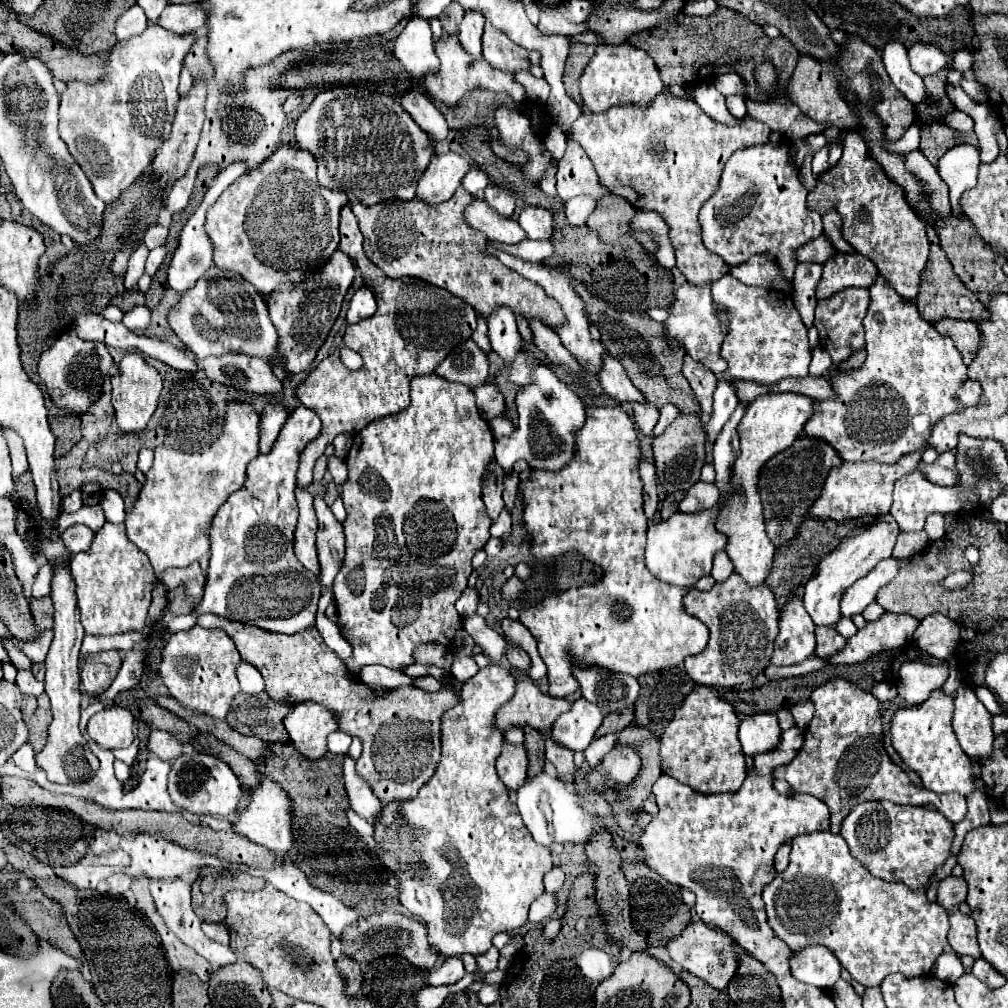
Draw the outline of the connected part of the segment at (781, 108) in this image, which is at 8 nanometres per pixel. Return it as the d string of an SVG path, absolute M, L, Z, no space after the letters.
M780 96L770 102L760 102L760 104L756 104L754 100L746 100L746 106L752 118L768 124L772 132L780 132L780 134L786 128L790 128L792 120L796 120L796 116L800 114L800 108L796 108L796 104L792 104L786 96Z

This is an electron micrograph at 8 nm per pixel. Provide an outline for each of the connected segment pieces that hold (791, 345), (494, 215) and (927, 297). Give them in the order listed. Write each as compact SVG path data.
M728 274L712 284L712 296L720 306L720 320L730 322L730 332L722 344L722 354L728 362L728 376L736 380L754 380L760 384L776 384L782 378L808 376L812 356L810 344L806 326L792 302L790 292L744 286Z
M484 198L472 200L466 212L466 220L472 228L482 230L488 240L496 240L502 244L518 244L526 238L524 228L516 220L500 216L492 206L488 206Z
M926 222L926 230L928 230L928 240L930 240L930 258L926 262L926 270L922 276L922 286L920 286L920 296L916 298L916 306L918 312L924 320L928 320L930 324L942 320L942 318L956 318L956 320L988 320L986 308L976 300L976 296L972 296L972 292L968 292L968 288L964 288L964 284L960 284L958 276L952 272L952 266L948 264L948 258L944 256L944 250L938 244L938 236L934 232L934 228Z

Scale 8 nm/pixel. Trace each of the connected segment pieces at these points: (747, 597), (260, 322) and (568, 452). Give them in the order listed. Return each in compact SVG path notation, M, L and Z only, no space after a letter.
M734 572L728 580L716 582L708 592L690 588L682 602L684 610L710 630L706 650L686 658L686 672L696 684L712 688L750 684L764 672L764 668L770 664L774 638L778 632L778 604L770 586L750 586Z
M210 266L196 286L184 292L184 296L180 296L180 300L172 306L168 312L168 324L184 346L200 360L206 356L244 352L260 356L272 362L278 372L284 372L282 362L274 362L278 334L274 324L270 324L264 298L240 274Z
M538 366L534 372L534 384L524 386L516 396L520 422L518 428L508 434L496 438L496 460L506 470L514 466L516 460L526 460L530 468L538 470L558 470L572 460L574 448L574 432L582 428L586 420L586 410L582 400L556 376L552 368Z

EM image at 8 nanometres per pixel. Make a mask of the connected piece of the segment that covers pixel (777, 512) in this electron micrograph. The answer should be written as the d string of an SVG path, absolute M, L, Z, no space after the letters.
M798 438L792 448L786 448L784 452L768 460L760 476L760 498L764 504L766 532L776 548L796 536L796 528L804 522L802 514L812 506L816 496L820 494L828 470L840 464L840 456L836 456L834 448L830 448L822 440L808 438Z

